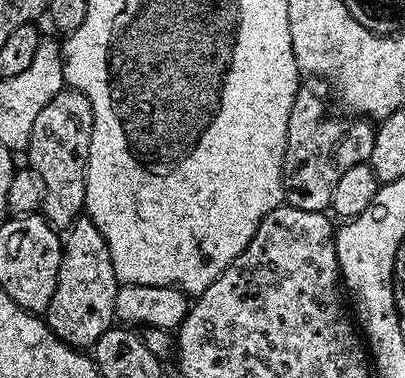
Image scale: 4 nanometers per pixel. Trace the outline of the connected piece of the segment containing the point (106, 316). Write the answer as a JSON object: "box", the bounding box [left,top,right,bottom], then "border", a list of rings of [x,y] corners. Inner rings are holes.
{"box":[44,215,119,350],"border":[[[79,215],[64,233],[56,291],[52,291],[52,303],[48,303],[44,314],[46,326],[72,348],[89,350],[96,339],[115,324],[119,284],[108,243],[100,227],[96,227],[90,217]]]}

